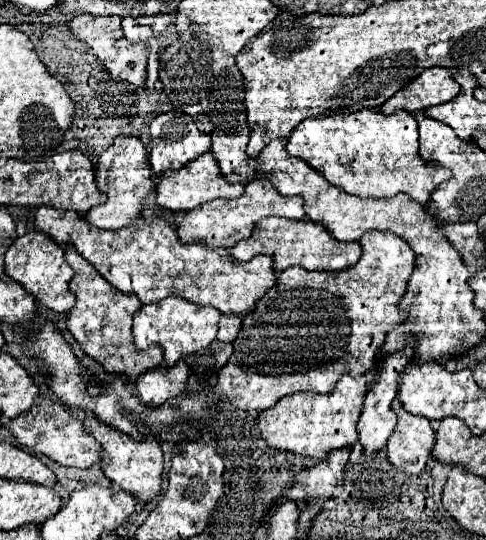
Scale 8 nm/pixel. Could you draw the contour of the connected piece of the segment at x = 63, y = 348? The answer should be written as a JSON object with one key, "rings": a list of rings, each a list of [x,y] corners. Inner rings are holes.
{"rings":[[[367,231],[359,243],[363,253],[353,269],[339,273],[305,271],[303,267],[285,269],[255,309],[243,317],[241,331],[233,341],[233,355],[219,371],[217,385],[209,393],[179,393],[159,407],[147,407],[137,399],[131,383],[123,375],[115,375],[103,383],[89,377],[89,369],[73,355],[51,321],[43,323],[33,337],[27,337],[23,353],[43,365],[49,389],[67,407],[93,411],[101,423],[117,427],[135,439],[157,435],[185,419],[211,415],[221,401],[231,401],[233,407],[243,411],[263,411],[289,393],[329,393],[341,375],[367,373],[375,367],[377,353],[391,325],[407,319],[399,301],[415,269],[415,253],[401,237],[383,231]],[[89,385],[99,387],[99,393],[91,395],[87,391]]]}

